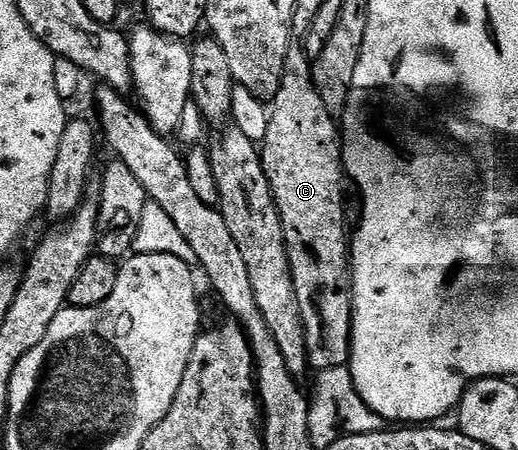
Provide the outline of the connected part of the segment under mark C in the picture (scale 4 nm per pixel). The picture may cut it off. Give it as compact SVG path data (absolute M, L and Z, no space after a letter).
M290 45L287 52L287 64L283 68L283 80L276 96L271 99L271 113L269 116L269 127L263 141L260 143L261 163L263 172L267 172L267 180L271 184L271 192L275 196L275 204L279 208L279 216L283 220L283 232L287 244L287 256L291 264L291 274L295 284L295 296L299 300L301 319L305 325L305 339L309 349L309 363L316 371L330 370L336 366L343 366L348 363L353 349L353 267L351 265L351 234L345 231L345 182L347 186L347 175L343 161L343 134L335 123L334 115L327 112L323 100L313 83L313 64L309 53L304 45Z

